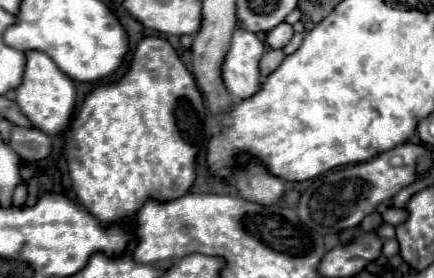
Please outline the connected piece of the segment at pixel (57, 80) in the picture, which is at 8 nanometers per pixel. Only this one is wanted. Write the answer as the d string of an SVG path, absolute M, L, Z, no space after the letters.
M26 52L26 72L22 84L16 88L16 104L24 116L48 136L56 136L66 128L76 106L76 88L74 82L46 56L44 52Z

